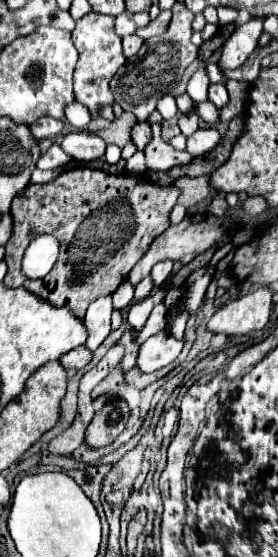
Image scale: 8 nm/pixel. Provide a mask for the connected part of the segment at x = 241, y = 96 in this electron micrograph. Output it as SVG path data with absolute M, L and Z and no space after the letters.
M225 80L229 90L229 104L219 110L219 122L229 122L233 116L239 116L247 106L247 92L239 92L239 80Z

